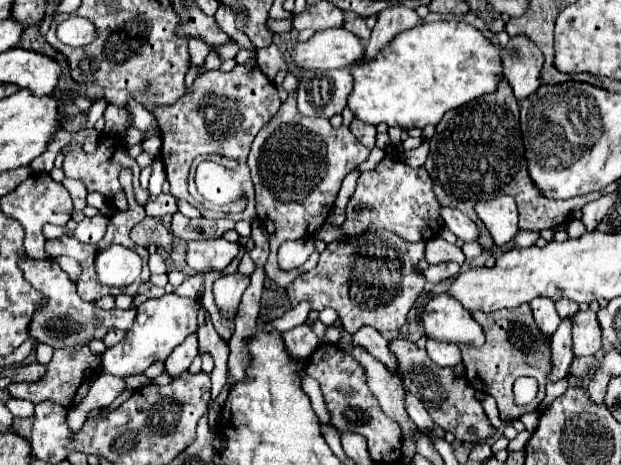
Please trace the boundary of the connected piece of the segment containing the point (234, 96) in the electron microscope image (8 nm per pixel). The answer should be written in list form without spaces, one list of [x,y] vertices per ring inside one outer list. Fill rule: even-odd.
[[[256,62],[238,64],[232,72],[208,70],[198,76],[192,88],[172,106],[154,106],[152,114],[162,132],[162,162],[170,180],[170,194],[192,202],[188,192],[190,162],[198,154],[222,154],[234,160],[246,160],[252,140],[260,128],[278,112],[280,98],[274,84],[260,72]],[[210,100],[210,126],[206,106]]]

